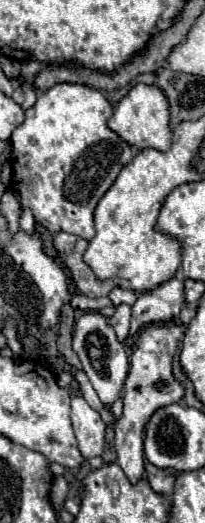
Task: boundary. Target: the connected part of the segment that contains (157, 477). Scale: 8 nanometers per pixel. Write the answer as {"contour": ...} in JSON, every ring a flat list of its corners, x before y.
{"contour":[[146,464,144,478,146,478,146,482,150,484,150,488,156,494,160,494,160,496,170,500,172,488,174,488,174,476,170,476,170,472,158,472,158,468,154,468,152,464]]}

